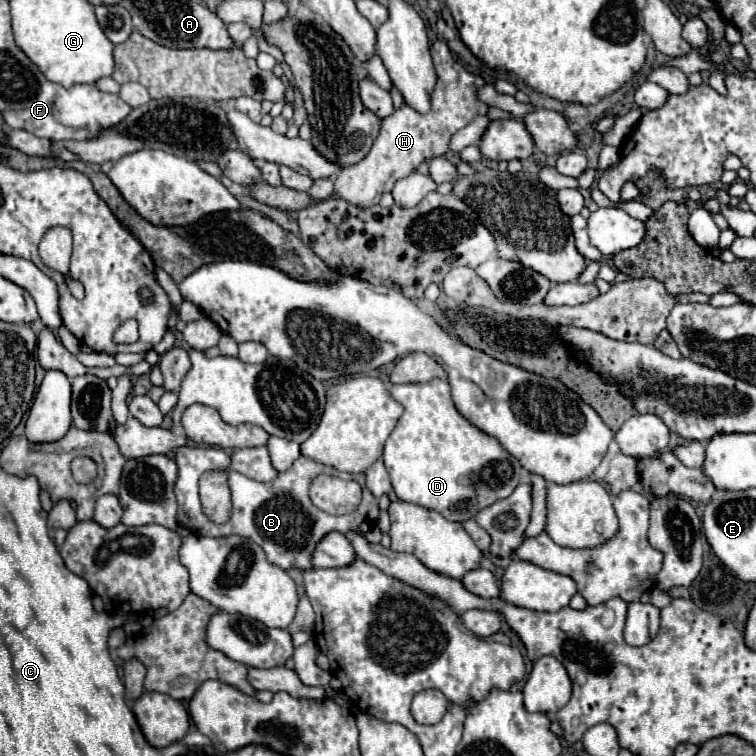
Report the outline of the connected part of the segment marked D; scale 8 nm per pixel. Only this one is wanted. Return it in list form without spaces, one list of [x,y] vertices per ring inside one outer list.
[[[447,380],[391,386],[391,396],[405,408],[383,448],[383,460],[399,500],[437,510],[447,520],[465,522],[517,488],[519,460],[457,412]]]

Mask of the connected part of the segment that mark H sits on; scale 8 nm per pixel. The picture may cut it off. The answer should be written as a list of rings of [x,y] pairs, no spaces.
[[[435,42],[431,46],[431,56],[437,70],[437,84],[435,92],[431,96],[431,110],[427,114],[419,114],[409,106],[403,106],[391,114],[391,118],[385,118],[381,122],[381,132],[377,140],[373,142],[369,154],[353,164],[345,166],[335,182],[335,194],[337,198],[343,198],[345,202],[367,208],[379,204],[381,196],[391,192],[393,184],[399,178],[409,176],[417,170],[421,162],[427,162],[435,156],[445,156],[449,152],[451,136],[465,128],[475,116],[487,114],[489,106],[477,98],[479,88],[485,86],[485,80],[467,68],[463,68],[451,54],[445,42]]]

